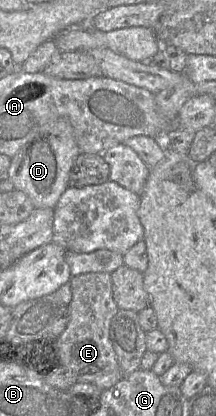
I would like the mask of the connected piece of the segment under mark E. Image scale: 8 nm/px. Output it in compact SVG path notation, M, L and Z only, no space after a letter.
M90 272L72 276L70 285L72 300L68 305L69 321L66 329L55 340L57 364L69 369L75 375L77 380L76 383L91 383L102 391L107 390L123 378L110 339L111 321L119 310L112 295L111 273Z

